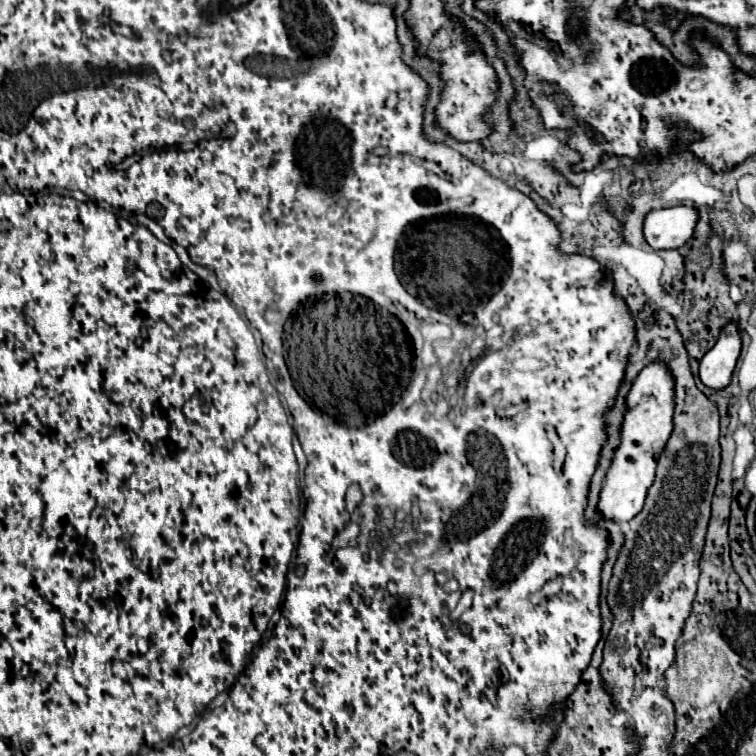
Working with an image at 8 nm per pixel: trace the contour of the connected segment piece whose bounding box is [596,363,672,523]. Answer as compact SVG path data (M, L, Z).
M650 363L634 379L626 395L626 413L620 429L620 445L614 451L612 465L604 477L600 501L596 511L614 523L626 523L634 519L646 499L646 491L652 485L656 461L668 435L672 433L672 377L660 363Z

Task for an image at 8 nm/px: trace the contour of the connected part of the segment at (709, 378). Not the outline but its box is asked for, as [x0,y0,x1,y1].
[700,327,740,389]

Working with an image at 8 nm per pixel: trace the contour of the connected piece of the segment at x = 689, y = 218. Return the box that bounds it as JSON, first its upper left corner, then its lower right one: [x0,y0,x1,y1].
[644,205,698,249]

